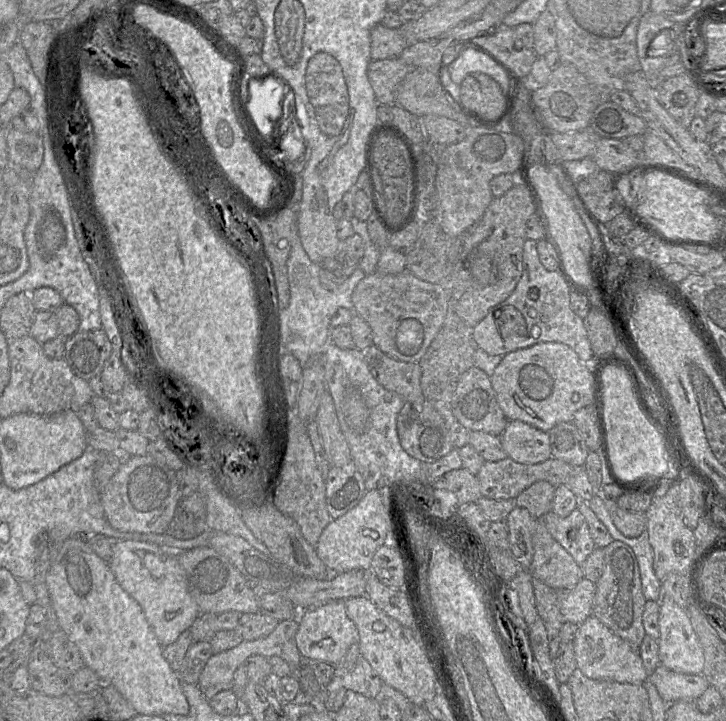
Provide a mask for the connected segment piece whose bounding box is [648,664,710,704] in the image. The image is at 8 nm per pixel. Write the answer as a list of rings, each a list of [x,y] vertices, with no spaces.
[[[661,664],[648,676],[648,680],[666,704],[678,700],[696,700],[710,686],[702,674],[677,673]]]

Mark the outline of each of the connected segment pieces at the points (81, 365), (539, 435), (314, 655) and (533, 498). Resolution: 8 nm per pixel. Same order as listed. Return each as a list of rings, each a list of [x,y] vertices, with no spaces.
[[[103,329],[76,332],[65,338],[64,359],[72,372],[86,381],[100,376],[112,352],[112,344]]]
[[[508,421],[499,437],[508,457],[517,463],[538,464],[552,457],[548,433],[522,421]]]
[[[332,600],[300,611],[296,644],[306,661],[323,661],[333,665],[341,664],[350,646],[359,643],[359,633],[355,623],[349,618],[345,600]]]
[[[537,481],[516,499],[517,507],[525,508],[535,518],[543,518],[552,509],[555,487],[547,481]]]

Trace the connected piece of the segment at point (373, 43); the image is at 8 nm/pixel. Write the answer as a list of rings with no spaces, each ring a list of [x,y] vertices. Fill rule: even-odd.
[[[379,23],[370,33],[371,60],[399,57],[408,47],[407,41],[398,29],[390,29]]]

